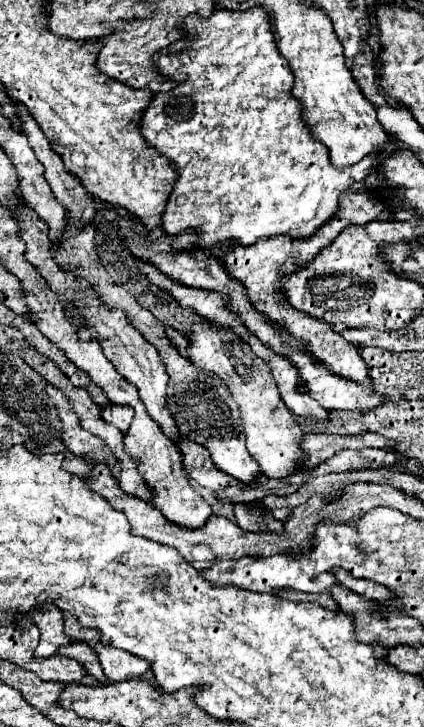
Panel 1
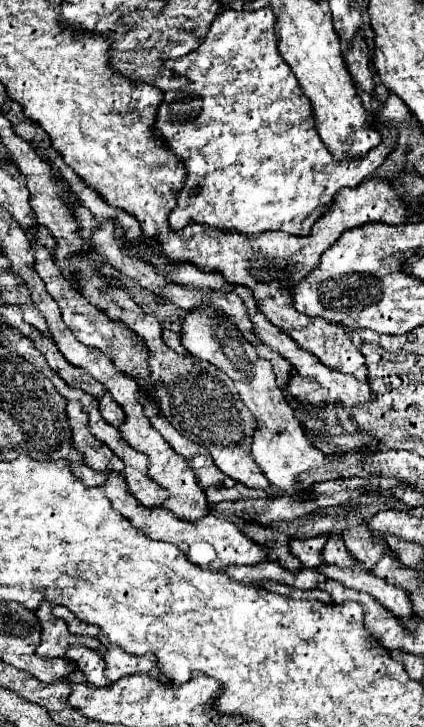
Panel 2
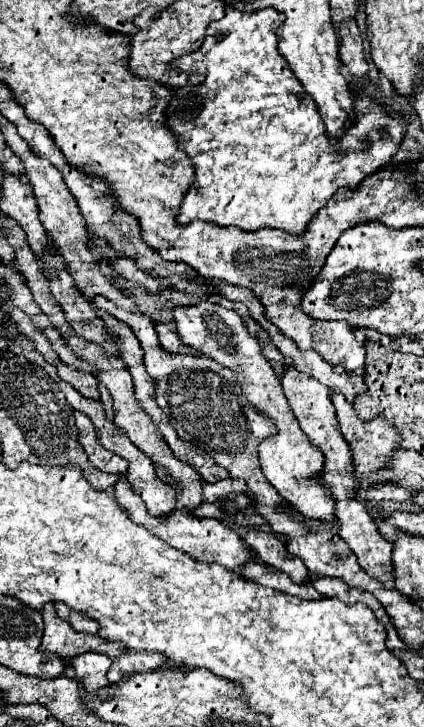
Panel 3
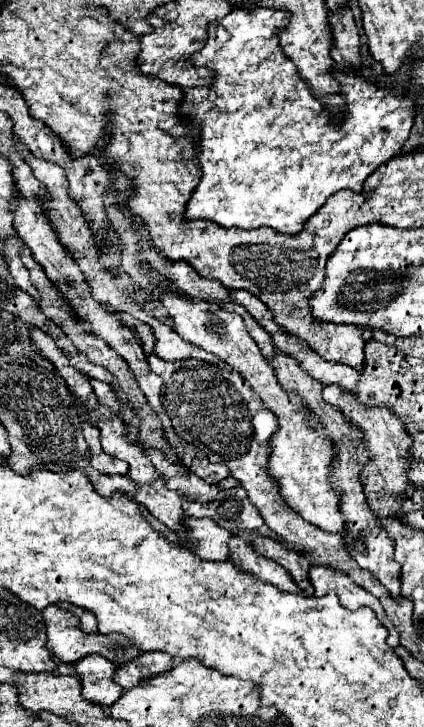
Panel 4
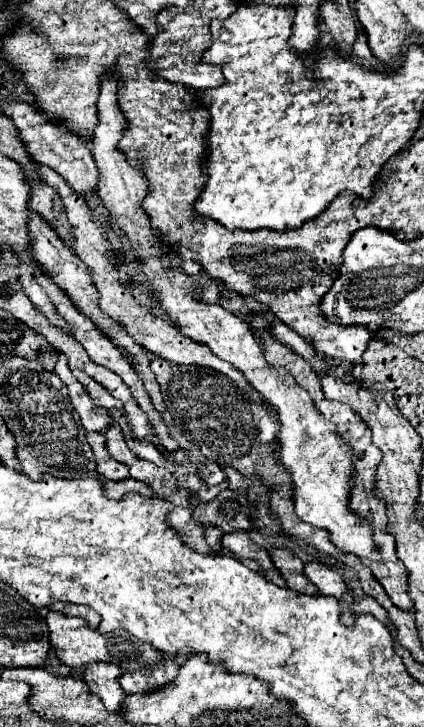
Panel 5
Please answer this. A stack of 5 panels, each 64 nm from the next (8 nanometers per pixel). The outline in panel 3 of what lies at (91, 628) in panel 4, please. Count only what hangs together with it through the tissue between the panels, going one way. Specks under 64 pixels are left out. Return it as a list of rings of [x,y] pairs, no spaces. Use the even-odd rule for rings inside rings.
[[[66,610],[66,620],[72,624],[72,628],[76,630],[76,632],[88,632],[88,634],[98,634],[98,624],[96,622],[92,622],[90,618],[86,618],[86,616],[82,616],[80,612],[76,612],[76,610]]]

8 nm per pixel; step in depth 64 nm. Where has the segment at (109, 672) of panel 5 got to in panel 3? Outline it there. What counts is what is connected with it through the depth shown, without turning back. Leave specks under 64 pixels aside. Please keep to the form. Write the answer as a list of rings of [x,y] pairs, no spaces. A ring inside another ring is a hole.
[[[84,652],[84,656],[76,656],[76,660],[70,660],[70,664],[76,668],[76,676],[86,692],[98,692],[100,688],[108,686],[106,672],[112,664],[108,656],[100,656],[96,652]]]

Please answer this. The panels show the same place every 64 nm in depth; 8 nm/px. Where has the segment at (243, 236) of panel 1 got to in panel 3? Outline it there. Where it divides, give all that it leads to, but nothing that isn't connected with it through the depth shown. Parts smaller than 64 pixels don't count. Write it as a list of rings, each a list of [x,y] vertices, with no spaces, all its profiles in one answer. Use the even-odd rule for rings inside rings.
[[[228,8],[222,20],[208,26],[204,44],[196,52],[172,62],[188,74],[204,76],[204,82],[198,86],[174,90],[166,110],[166,126],[178,138],[178,148],[188,154],[194,166],[194,184],[182,200],[176,216],[178,224],[188,224],[198,218],[218,226],[236,226],[246,232],[278,228],[288,234],[302,234],[312,216],[324,208],[338,188],[356,188],[396,154],[406,132],[406,120],[388,116],[378,102],[362,94],[356,94],[356,122],[338,144],[330,144],[314,100],[304,92],[286,58],[278,52],[274,30],[282,22],[284,16],[274,8],[256,12]],[[364,136],[372,140],[372,146],[366,148],[362,144]]]

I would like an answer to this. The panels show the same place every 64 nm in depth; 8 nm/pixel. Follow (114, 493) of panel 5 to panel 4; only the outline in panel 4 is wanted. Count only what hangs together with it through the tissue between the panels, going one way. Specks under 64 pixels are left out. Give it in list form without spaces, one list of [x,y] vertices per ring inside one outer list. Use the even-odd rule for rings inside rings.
[[[96,474],[92,483],[102,496],[110,496],[112,492],[134,494],[134,482],[128,476],[104,476],[104,474]]]

